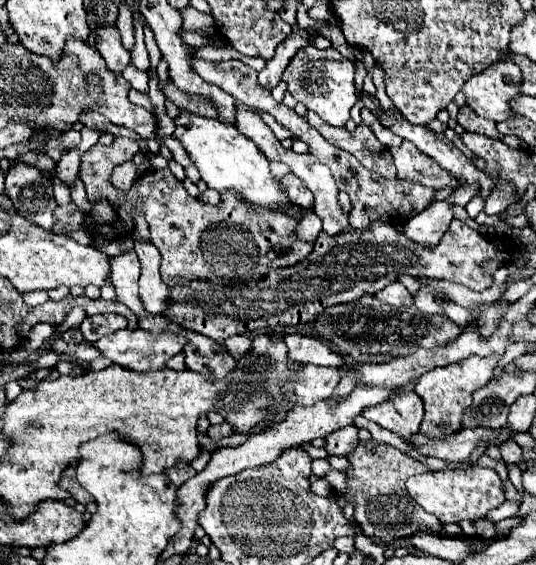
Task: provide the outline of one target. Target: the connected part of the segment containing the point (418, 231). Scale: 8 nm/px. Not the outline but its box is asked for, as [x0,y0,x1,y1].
[404,202,452,248]

